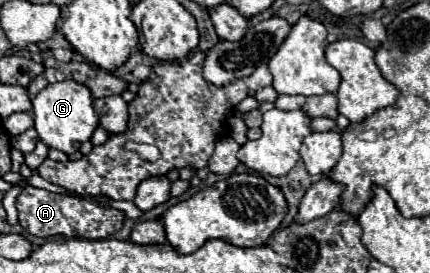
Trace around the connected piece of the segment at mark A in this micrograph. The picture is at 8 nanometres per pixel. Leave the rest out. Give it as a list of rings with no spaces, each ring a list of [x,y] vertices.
[[[24,187],[16,199],[16,209],[18,209],[18,221],[28,233],[48,239],[54,235],[64,235],[64,237],[82,237],[82,239],[104,239],[110,231],[118,231],[124,221],[124,213],[114,209],[114,207],[102,207],[92,201],[84,201],[78,197],[70,195],[58,195],[50,193],[46,189],[36,189],[36,187]]]

